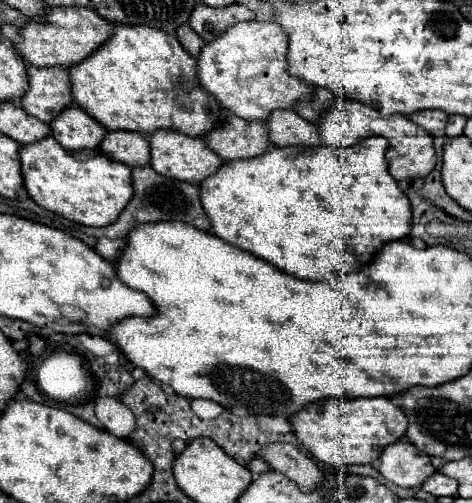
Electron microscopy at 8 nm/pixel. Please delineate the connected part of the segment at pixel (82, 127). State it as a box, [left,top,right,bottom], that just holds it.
[49,106,103,150]

